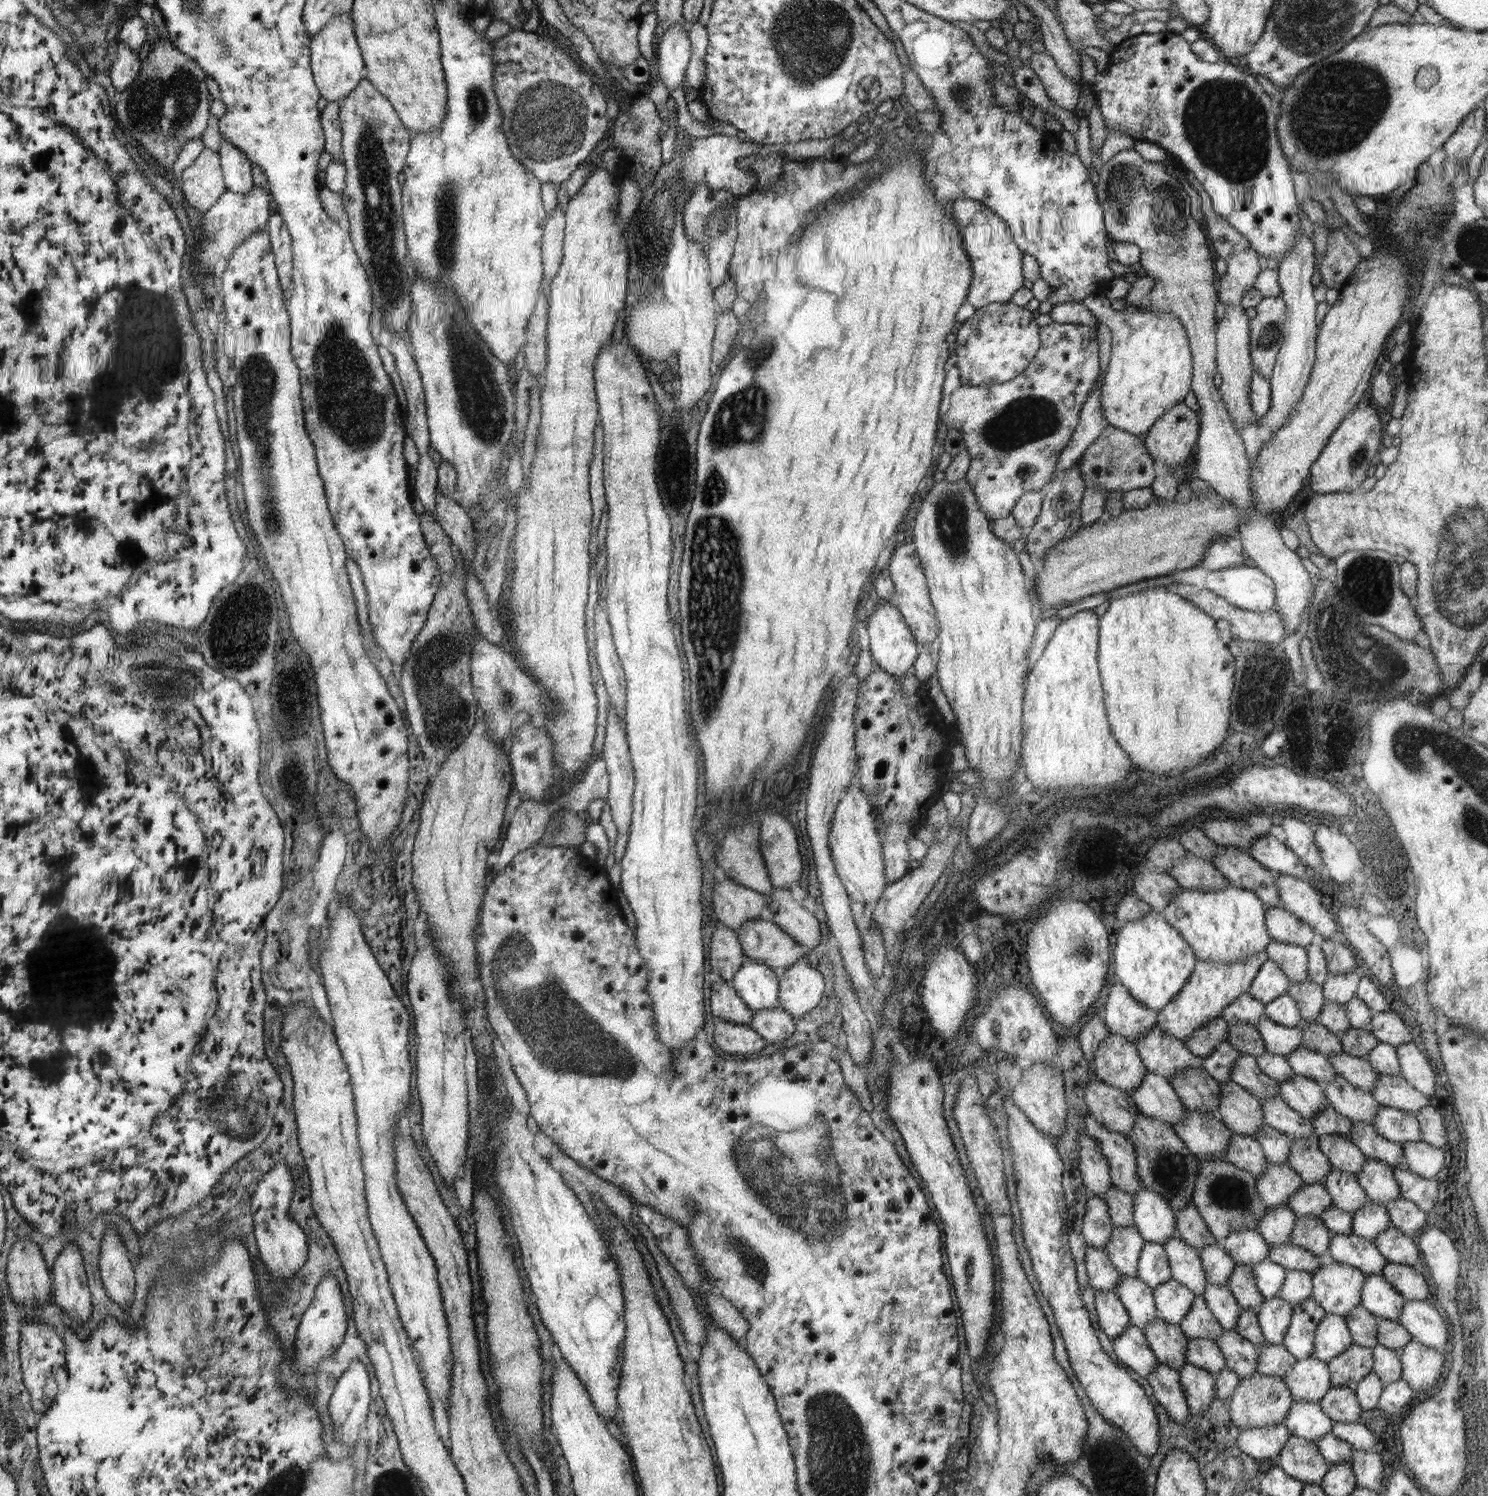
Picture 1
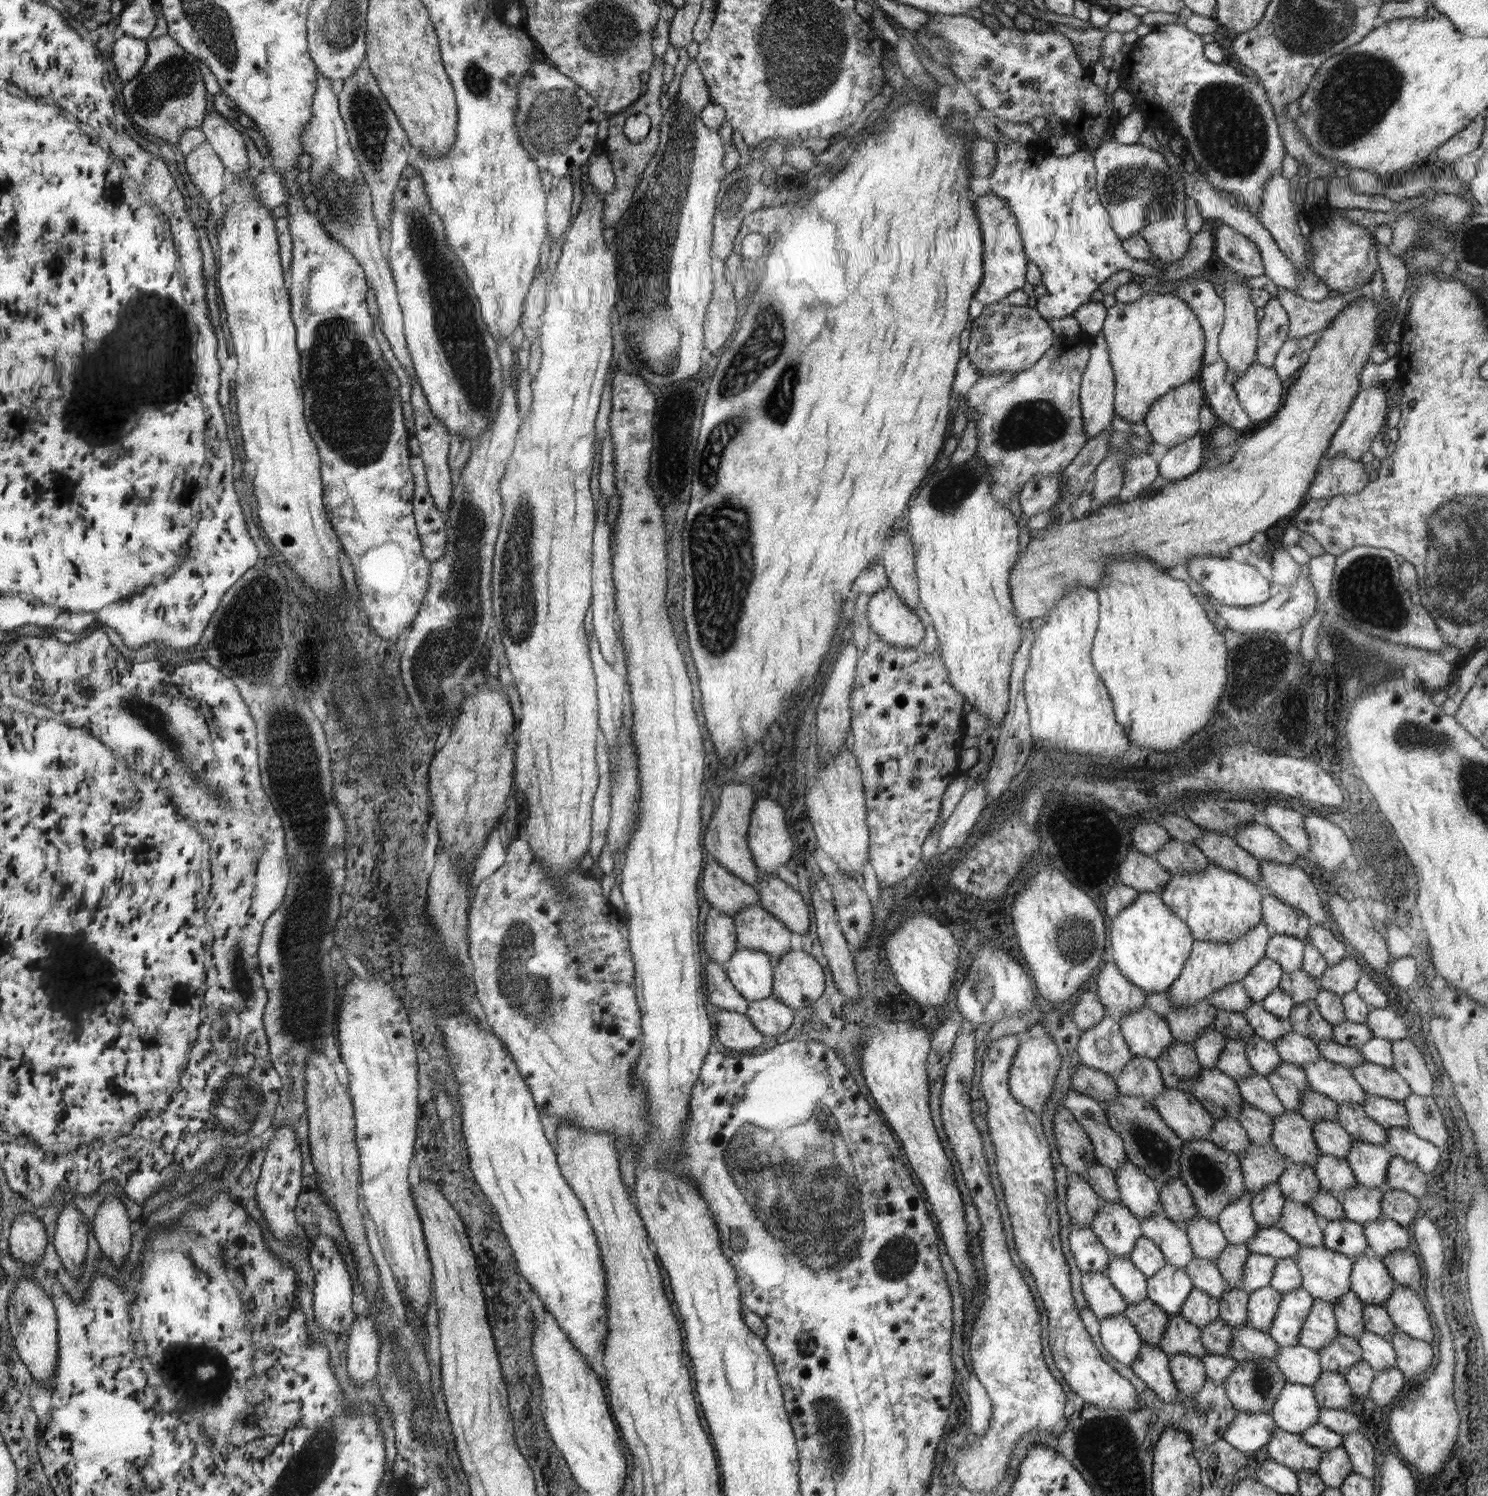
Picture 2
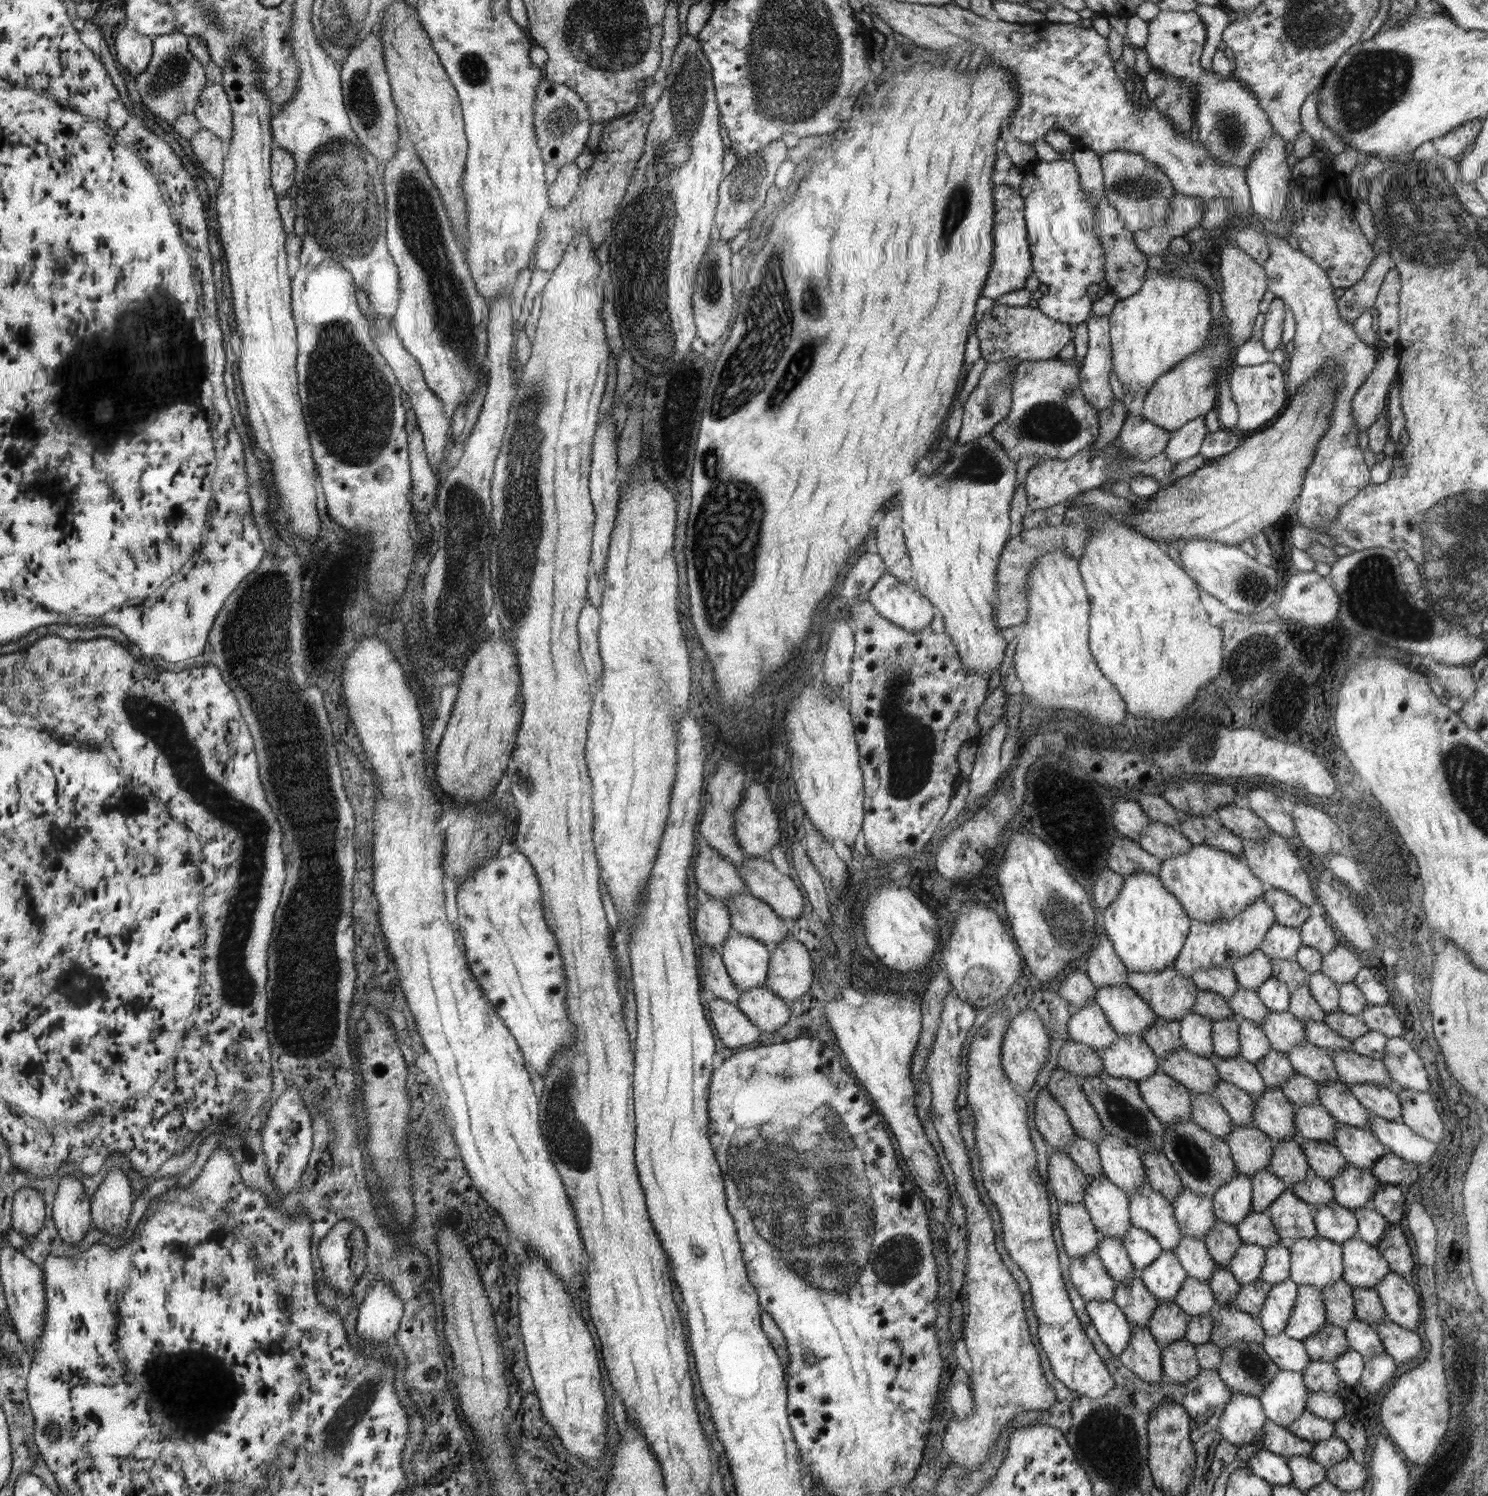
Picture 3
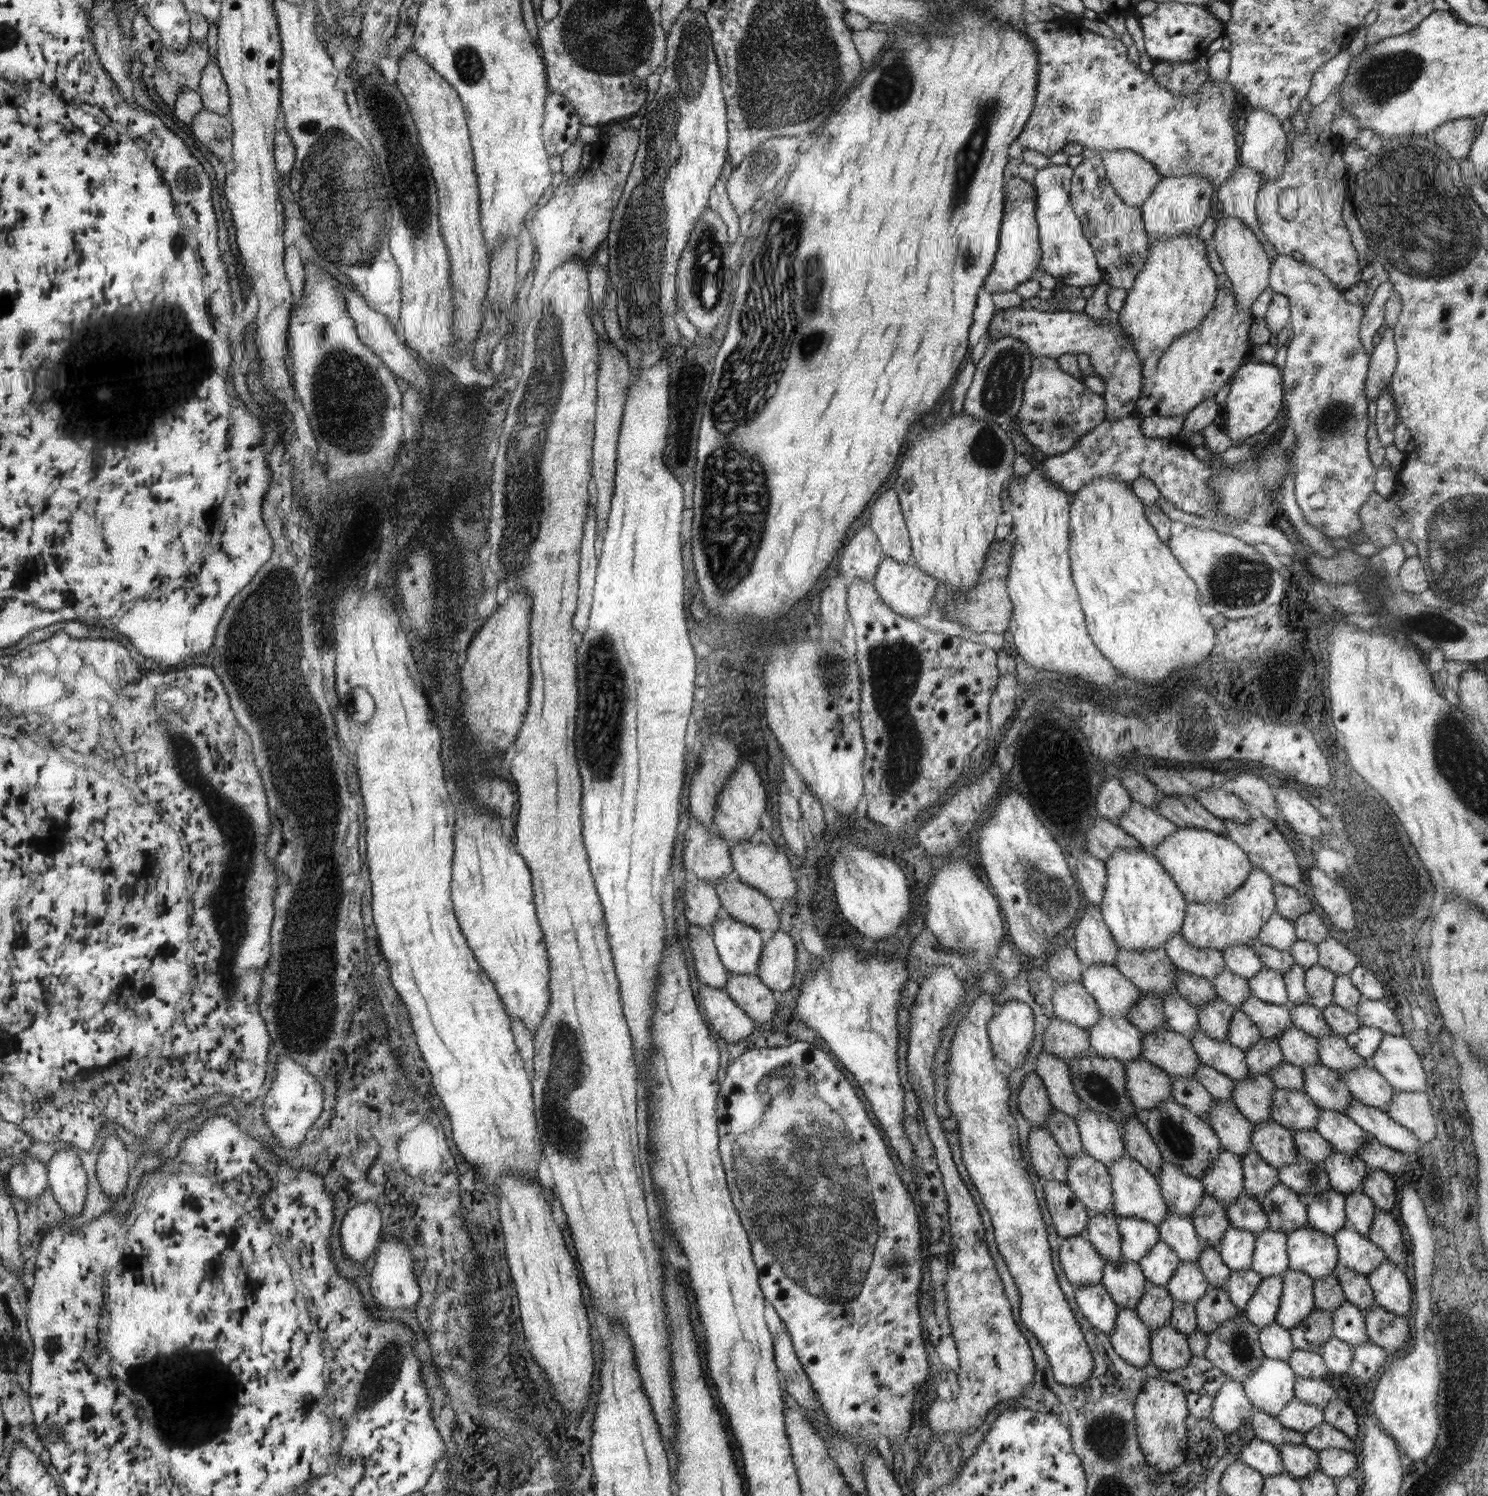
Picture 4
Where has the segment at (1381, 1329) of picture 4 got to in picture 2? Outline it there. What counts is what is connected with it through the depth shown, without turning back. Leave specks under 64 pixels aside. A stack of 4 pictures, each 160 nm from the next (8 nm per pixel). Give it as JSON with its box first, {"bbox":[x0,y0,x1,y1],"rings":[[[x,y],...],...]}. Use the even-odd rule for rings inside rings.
{"bbox":[1391,1330,1434,1381],"rings":[[[1397,1330],[1391,1340],[1396,1351],[1396,1367],[1406,1381],[1420,1378],[1430,1368],[1434,1360],[1434,1350],[1428,1342],[1416,1340]]]}

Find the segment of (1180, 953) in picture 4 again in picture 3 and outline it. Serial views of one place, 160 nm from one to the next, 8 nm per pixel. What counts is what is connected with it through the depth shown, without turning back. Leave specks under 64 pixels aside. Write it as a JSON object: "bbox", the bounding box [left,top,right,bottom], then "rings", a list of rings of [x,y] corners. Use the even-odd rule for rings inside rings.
{"bbox":[1191,967,1239,998],"rings":[[[1212,967],[1212,969],[1200,969],[1194,973],[1191,979],[1199,990],[1215,992],[1222,998],[1232,998],[1239,988],[1236,976],[1230,967]]]}

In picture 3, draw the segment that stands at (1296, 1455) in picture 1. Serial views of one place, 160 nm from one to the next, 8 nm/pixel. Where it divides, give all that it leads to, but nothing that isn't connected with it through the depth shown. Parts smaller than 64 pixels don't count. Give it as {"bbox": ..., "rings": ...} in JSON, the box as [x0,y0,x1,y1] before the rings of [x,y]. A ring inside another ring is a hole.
{"bbox":[1260,1420,1313,1459],"rings":[[[1271,1420],[1264,1423],[1260,1432],[1264,1440],[1264,1447],[1278,1456],[1286,1459],[1291,1456],[1311,1456],[1313,1443],[1300,1439],[1290,1430],[1280,1427]]]}

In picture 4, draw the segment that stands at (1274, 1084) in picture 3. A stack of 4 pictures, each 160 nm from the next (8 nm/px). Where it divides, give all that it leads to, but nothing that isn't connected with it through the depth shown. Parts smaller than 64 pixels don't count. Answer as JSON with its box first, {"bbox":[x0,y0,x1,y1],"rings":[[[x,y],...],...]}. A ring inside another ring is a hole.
{"bbox":[1245,1037,1283,1074],"rings":[[[1263,1037],[1245,1052],[1245,1061],[1249,1072],[1268,1074],[1273,1068],[1281,1066],[1283,1054],[1274,1039]]]}

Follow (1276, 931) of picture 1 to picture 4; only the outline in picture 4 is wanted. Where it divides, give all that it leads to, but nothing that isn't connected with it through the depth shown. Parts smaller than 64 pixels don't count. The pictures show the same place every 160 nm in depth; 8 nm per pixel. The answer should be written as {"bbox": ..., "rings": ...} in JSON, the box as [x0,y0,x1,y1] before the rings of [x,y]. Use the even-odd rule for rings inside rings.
{"bbox":[1273,883,1314,921],"rings":[[[1276,883],[1273,892],[1276,897],[1276,912],[1284,919],[1296,921],[1298,917],[1312,911],[1314,903],[1306,890],[1299,892],[1284,884]]]}

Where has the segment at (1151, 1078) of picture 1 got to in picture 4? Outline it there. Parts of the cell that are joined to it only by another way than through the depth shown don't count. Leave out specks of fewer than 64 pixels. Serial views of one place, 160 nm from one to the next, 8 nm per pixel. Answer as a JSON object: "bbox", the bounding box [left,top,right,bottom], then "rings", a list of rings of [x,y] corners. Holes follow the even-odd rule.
{"bbox":[1087,1014,1142,1062],"rings":[[[1101,1014],[1099,1021],[1093,1024],[1087,1031],[1090,1040],[1090,1046],[1097,1056],[1104,1058],[1115,1058],[1120,1062],[1141,1058],[1142,1054],[1142,1033],[1126,1017],[1122,1016],[1104,1016]]]}

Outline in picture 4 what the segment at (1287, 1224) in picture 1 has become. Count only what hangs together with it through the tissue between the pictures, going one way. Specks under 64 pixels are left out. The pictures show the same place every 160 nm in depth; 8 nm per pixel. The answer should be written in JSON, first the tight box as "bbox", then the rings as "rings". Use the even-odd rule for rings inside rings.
{"bbox":[1241,1150,1279,1199],"rings":[[[1249,1150],[1243,1156],[1241,1165],[1244,1173],[1244,1191],[1248,1196],[1260,1199],[1279,1182],[1278,1171],[1255,1150]]]}

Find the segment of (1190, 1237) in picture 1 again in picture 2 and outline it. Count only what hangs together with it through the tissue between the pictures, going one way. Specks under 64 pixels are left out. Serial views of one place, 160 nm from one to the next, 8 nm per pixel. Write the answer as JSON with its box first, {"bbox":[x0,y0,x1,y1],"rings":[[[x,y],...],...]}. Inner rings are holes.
{"bbox":[1159,1177,1199,1228],"rings":[[[1181,1177],[1170,1178],[1168,1183],[1159,1186],[1159,1195],[1164,1215],[1179,1227],[1184,1228],[1185,1222],[1197,1216],[1199,1210]]]}

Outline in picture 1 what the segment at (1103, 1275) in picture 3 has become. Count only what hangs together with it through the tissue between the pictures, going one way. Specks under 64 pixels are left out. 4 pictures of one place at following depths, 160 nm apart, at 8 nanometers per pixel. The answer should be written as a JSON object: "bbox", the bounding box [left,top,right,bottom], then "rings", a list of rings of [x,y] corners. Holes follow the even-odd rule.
{"bbox":[1095,1290,1131,1338],"rings":[[[1114,1290],[1095,1291],[1095,1310],[1108,1338],[1120,1336],[1131,1325],[1127,1310]]]}

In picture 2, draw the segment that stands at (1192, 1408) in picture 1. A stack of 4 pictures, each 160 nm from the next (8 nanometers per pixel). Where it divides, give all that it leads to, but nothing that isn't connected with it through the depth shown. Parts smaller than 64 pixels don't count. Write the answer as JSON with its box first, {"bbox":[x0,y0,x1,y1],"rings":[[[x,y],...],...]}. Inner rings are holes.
{"bbox":[1168,1353,1207,1397],"rings":[[[1187,1353],[1168,1355],[1169,1368],[1182,1397],[1200,1393],[1207,1379],[1203,1362]]]}

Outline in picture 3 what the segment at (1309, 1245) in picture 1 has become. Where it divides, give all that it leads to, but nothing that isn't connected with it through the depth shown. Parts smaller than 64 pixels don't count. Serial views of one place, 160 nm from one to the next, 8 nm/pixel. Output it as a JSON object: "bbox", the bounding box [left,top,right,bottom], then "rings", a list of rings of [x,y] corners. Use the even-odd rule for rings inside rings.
{"bbox":[1267,1189,1317,1240],"rings":[[[1289,1189],[1268,1206],[1267,1213],[1281,1238],[1298,1240],[1317,1236],[1314,1208]]]}

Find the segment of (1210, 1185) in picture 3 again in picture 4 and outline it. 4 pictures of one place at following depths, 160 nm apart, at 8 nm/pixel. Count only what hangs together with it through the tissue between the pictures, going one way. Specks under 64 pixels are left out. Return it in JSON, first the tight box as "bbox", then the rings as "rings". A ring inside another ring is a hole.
{"bbox":[1143,1097,1221,1181],"rings":[[[1172,1097],[1163,1100],[1157,1108],[1150,1109],[1143,1117],[1147,1131],[1160,1149],[1165,1162],[1175,1164],[1184,1174],[1202,1181],[1211,1167],[1211,1160],[1221,1153],[1220,1139],[1210,1124],[1178,1104]]]}

